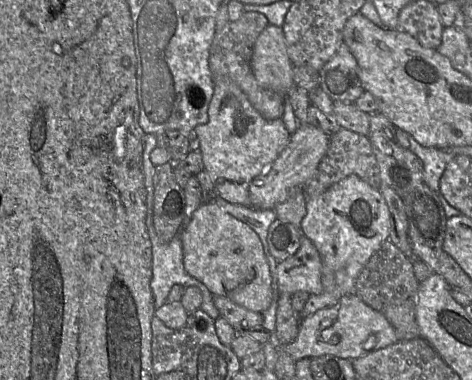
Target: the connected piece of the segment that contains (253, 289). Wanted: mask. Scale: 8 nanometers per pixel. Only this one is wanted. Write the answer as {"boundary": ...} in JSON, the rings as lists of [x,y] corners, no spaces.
{"boundary":[[[205,201],[194,211],[179,236],[185,271],[203,283],[213,296],[226,297],[237,305],[261,314],[270,307],[273,299],[273,283],[269,265],[258,235],[246,223],[225,212],[214,201]]]}

